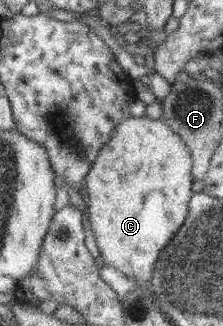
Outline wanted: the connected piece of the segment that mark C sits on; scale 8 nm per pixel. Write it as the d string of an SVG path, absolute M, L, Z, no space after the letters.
M130 116L116 125L110 139L86 177L91 229L105 265L125 273L138 283L148 285L157 259L170 248L170 239L186 221L193 194L193 160L181 137L162 119Z

